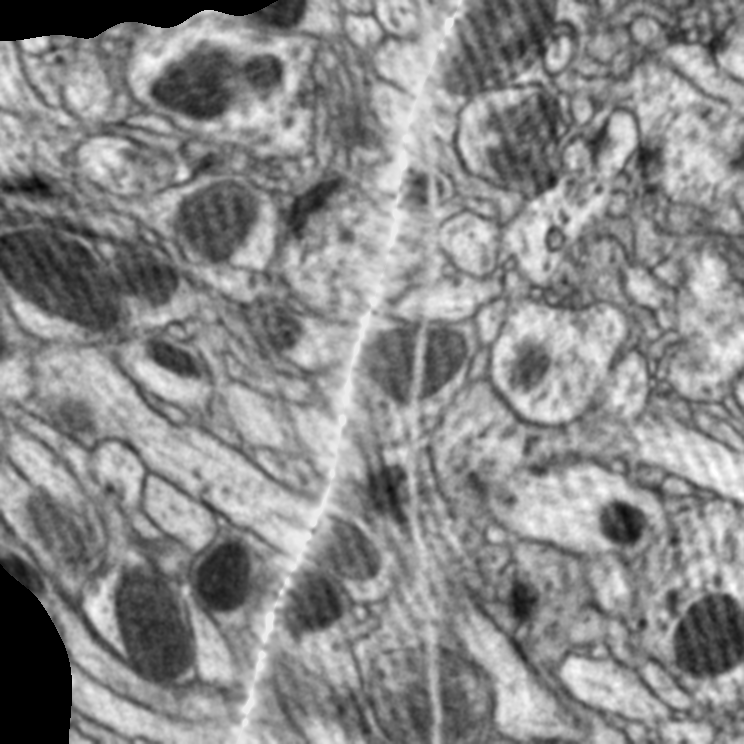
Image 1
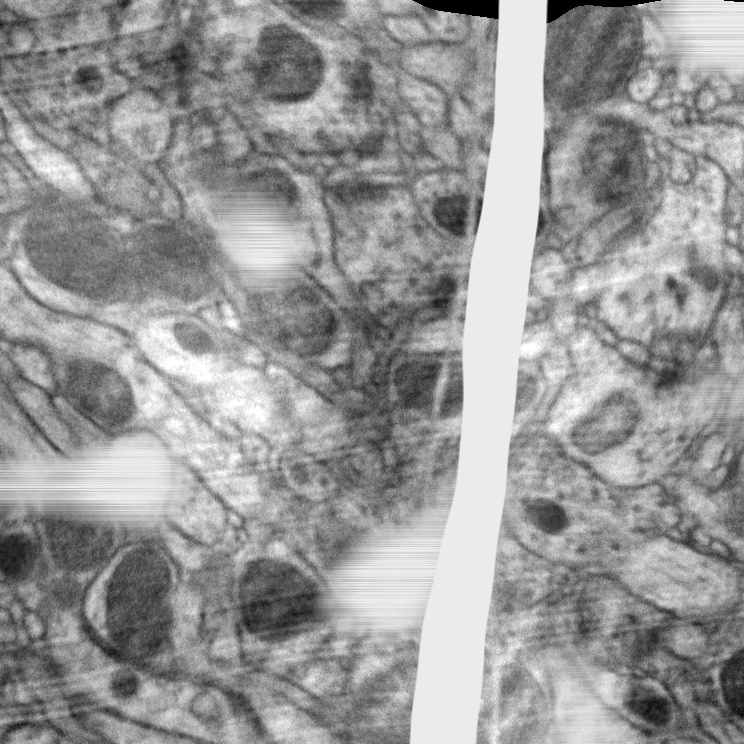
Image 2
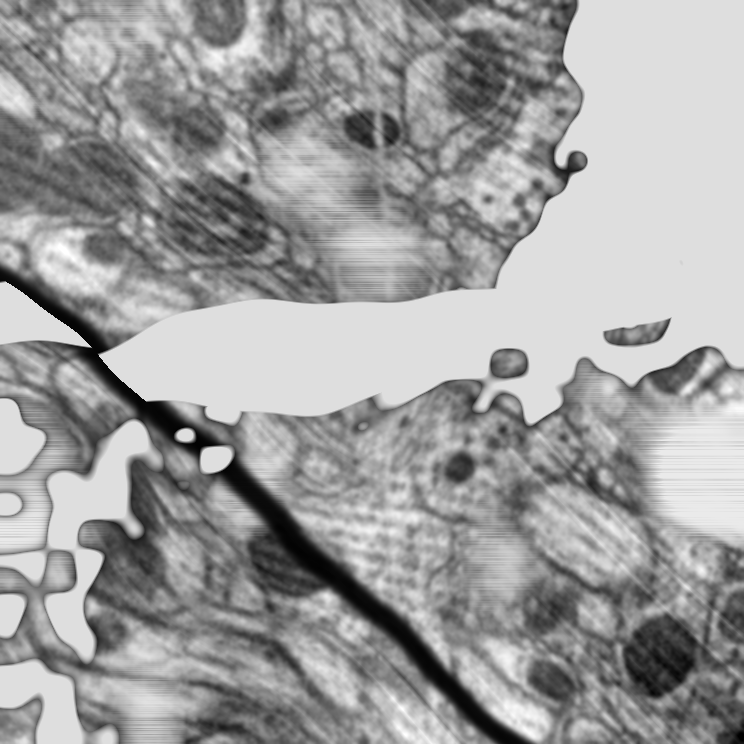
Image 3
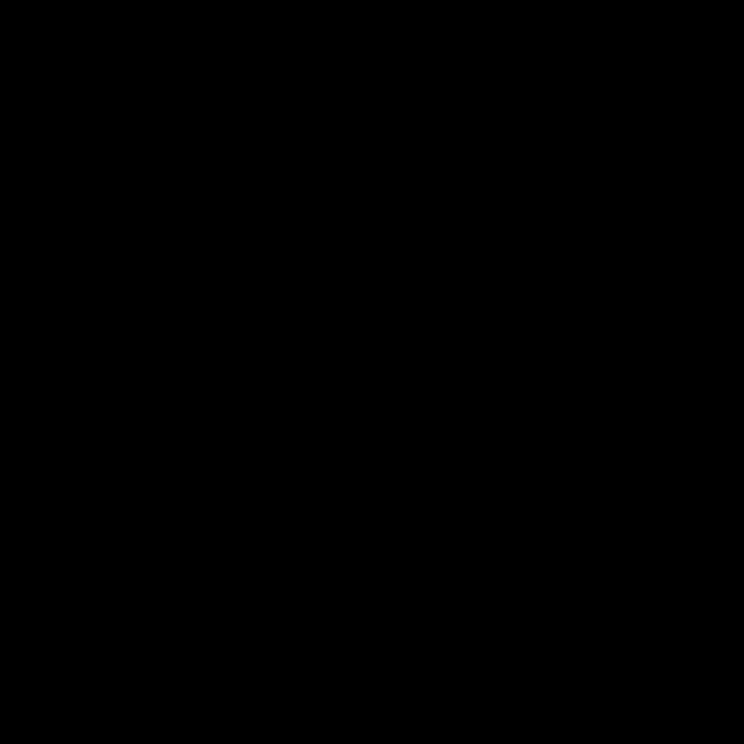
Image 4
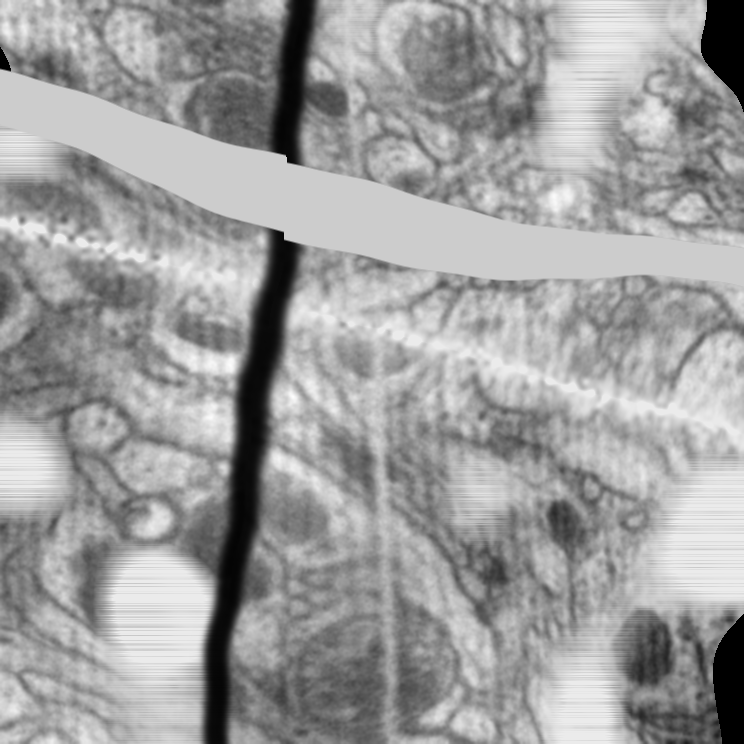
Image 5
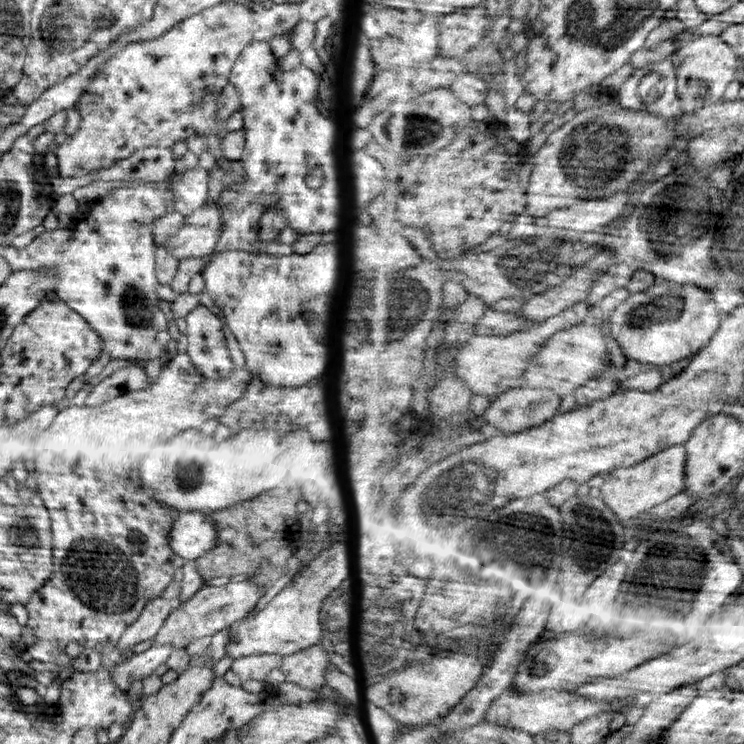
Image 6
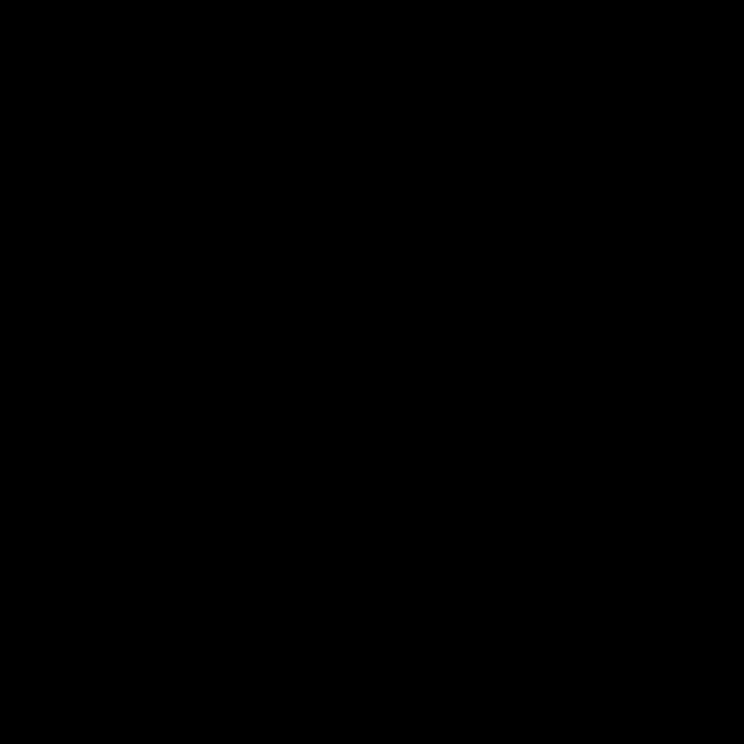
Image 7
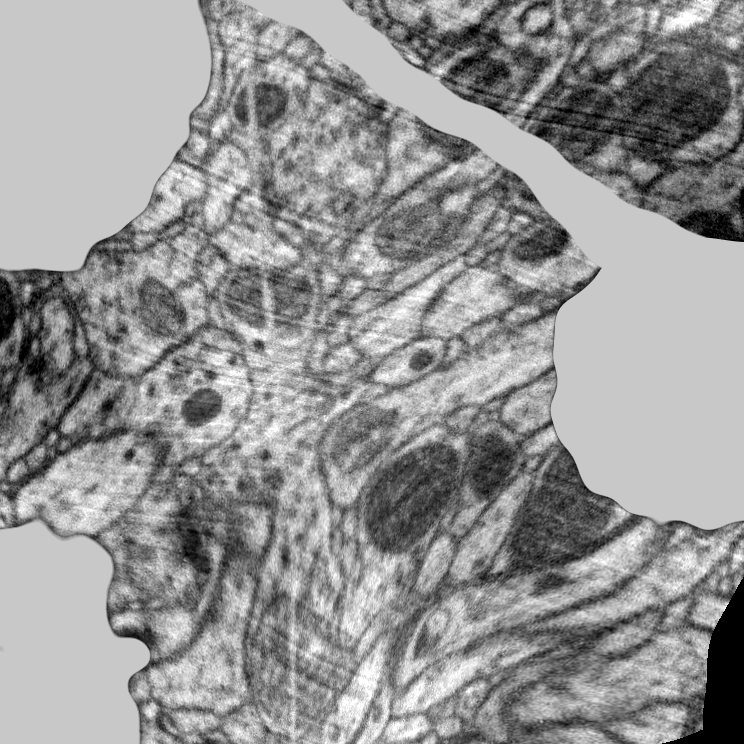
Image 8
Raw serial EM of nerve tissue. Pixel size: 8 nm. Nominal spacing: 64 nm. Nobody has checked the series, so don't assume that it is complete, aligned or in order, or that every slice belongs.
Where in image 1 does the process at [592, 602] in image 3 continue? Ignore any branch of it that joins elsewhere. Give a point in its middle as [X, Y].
[615, 590]

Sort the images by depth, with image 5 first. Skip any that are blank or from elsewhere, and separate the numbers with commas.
5, 1, 6, 8, 2, 3

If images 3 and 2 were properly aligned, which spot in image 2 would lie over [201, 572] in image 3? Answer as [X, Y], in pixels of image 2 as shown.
[197, 619]

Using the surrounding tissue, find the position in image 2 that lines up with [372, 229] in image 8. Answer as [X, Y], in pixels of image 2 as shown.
[344, 319]

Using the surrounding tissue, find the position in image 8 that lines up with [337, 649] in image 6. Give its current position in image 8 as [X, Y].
[265, 708]

